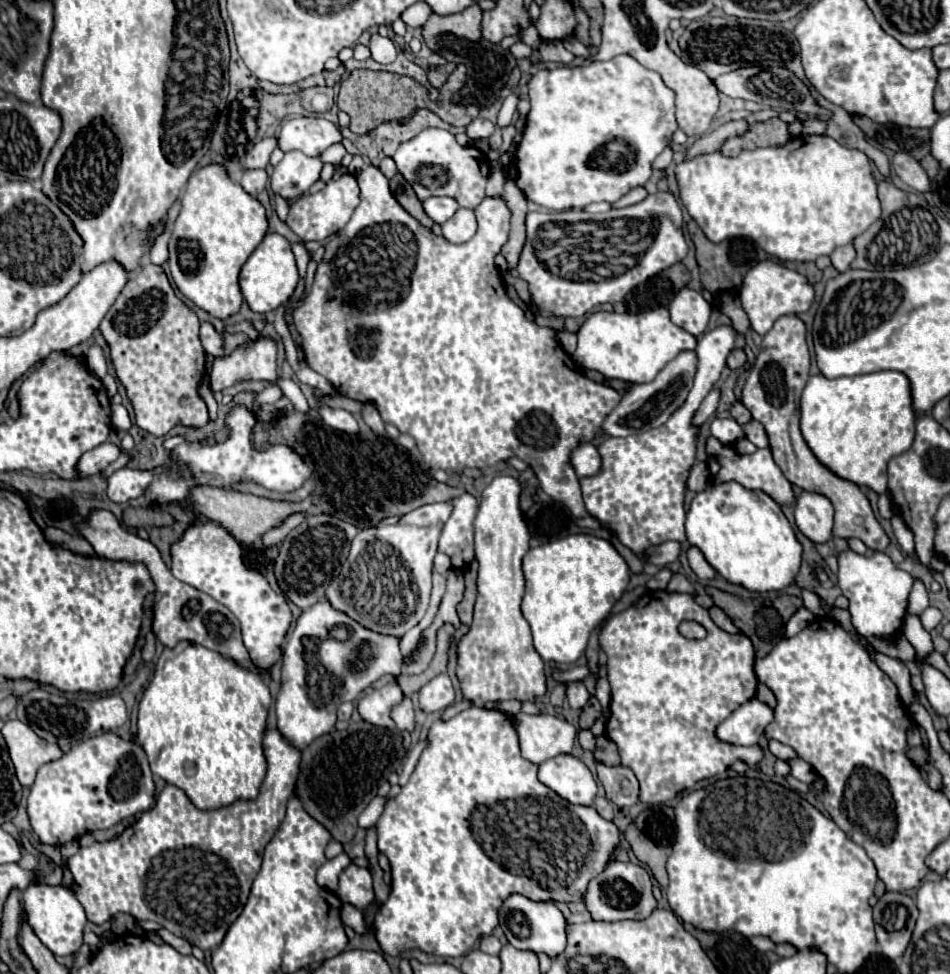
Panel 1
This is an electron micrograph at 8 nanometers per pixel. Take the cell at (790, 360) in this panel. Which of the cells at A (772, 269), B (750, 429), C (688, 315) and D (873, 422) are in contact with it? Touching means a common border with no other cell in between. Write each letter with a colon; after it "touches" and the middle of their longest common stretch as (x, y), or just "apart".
A: touches (777, 319)
B: touches (764, 429)
C: apart
D: touches (812, 450)

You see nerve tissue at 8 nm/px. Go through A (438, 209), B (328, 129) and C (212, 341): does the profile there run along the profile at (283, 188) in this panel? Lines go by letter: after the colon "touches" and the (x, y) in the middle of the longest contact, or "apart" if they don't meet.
A: apart
B: touches (302, 153)
C: apart

